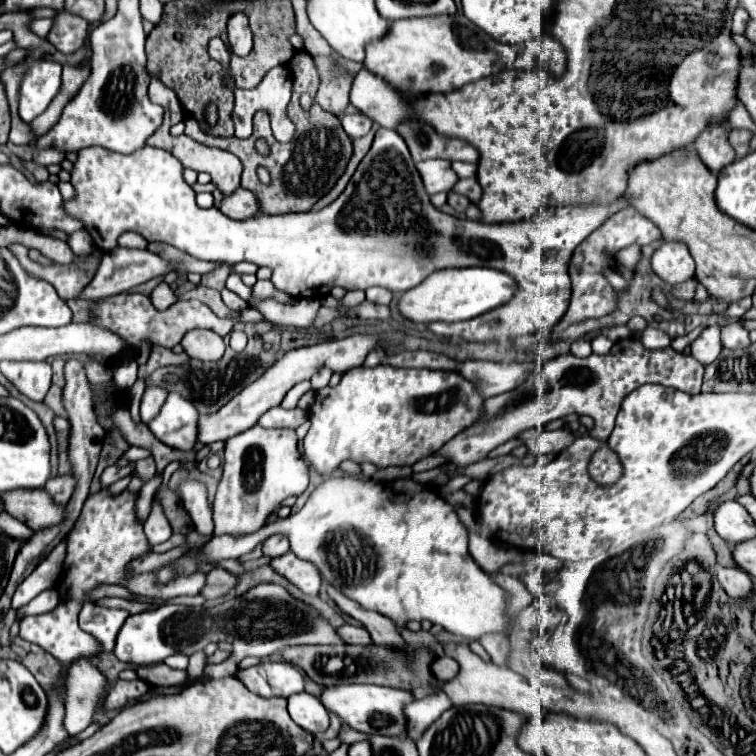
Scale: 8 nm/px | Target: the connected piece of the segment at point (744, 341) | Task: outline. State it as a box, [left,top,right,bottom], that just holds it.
[722,323,750,349]

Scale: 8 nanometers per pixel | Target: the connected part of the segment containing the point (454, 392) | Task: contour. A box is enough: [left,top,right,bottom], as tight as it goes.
[304,365,484,477]

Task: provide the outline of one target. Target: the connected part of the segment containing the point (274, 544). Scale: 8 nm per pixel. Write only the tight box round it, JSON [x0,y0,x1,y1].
[262,535,290,559]

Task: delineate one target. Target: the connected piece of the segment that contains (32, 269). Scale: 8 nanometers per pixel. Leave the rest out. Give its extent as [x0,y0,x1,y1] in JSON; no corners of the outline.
[22,249,102,299]

